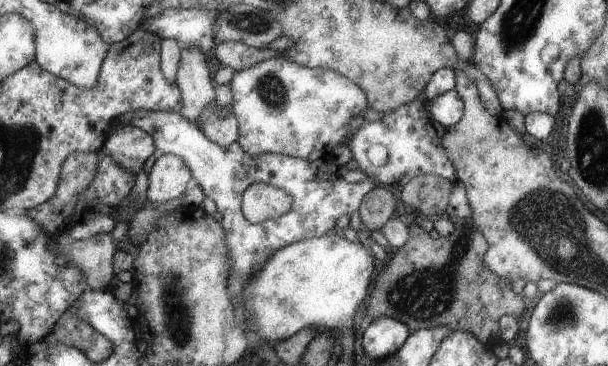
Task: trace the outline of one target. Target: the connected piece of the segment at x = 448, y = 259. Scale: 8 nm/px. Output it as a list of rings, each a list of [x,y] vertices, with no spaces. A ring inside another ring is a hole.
[[[417,219],[409,227],[409,240],[402,249],[394,251],[389,263],[379,272],[375,280],[375,286],[369,294],[369,306],[367,316],[379,318],[379,316],[391,316],[401,320],[410,327],[410,330],[433,329],[439,326],[457,330],[465,330],[477,335],[482,343],[494,346],[497,341],[493,336],[499,332],[497,320],[503,314],[510,315],[518,320],[523,314],[525,304],[523,296],[517,294],[511,286],[511,282],[501,278],[495,271],[486,265],[485,255],[489,244],[481,231],[467,226],[457,226],[449,236],[430,238],[430,236],[417,226]]]

